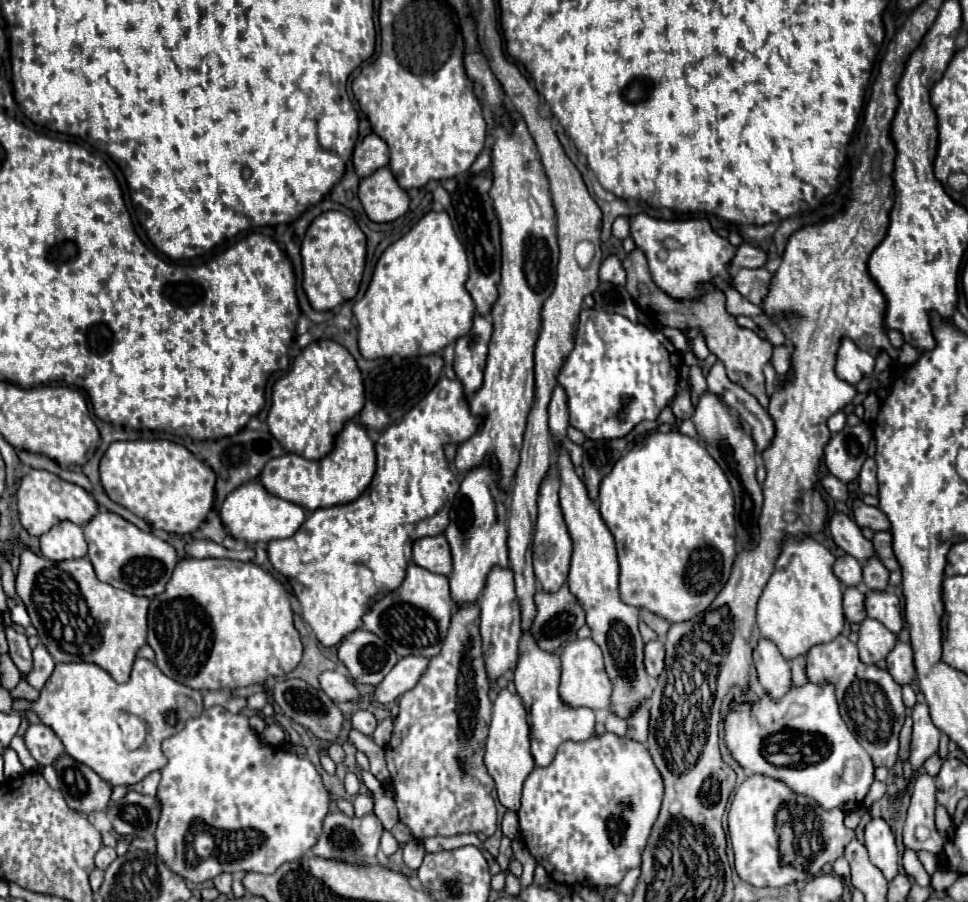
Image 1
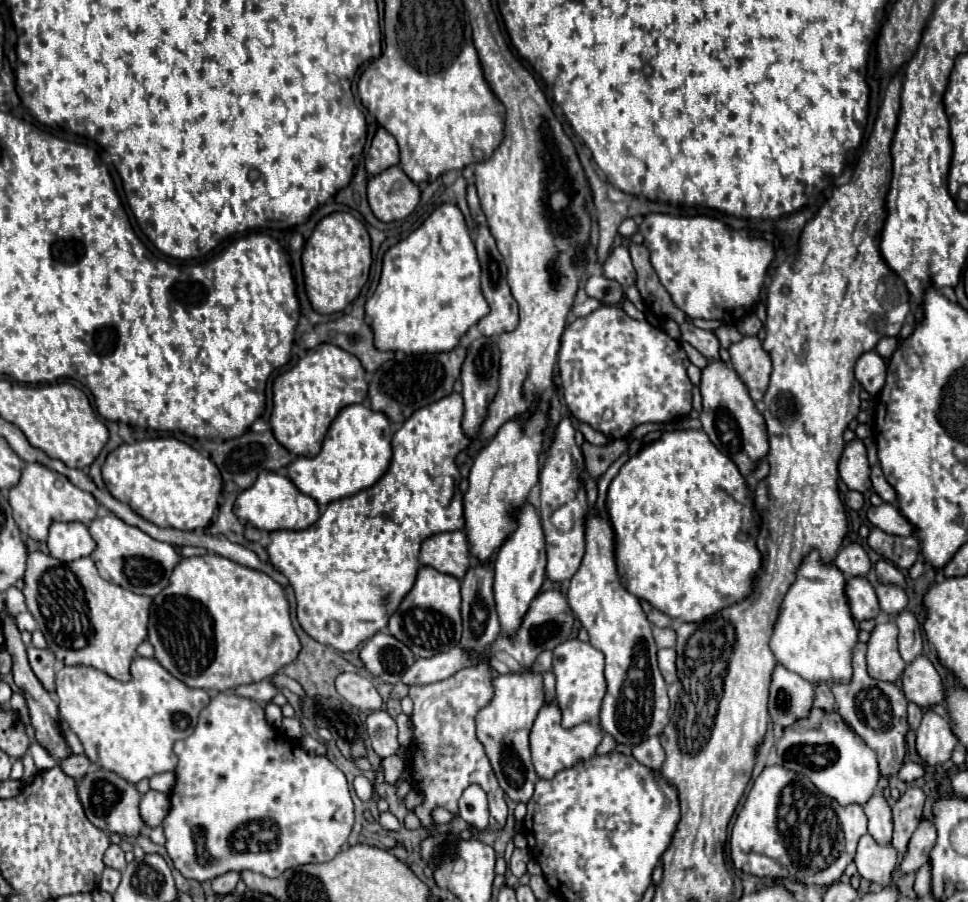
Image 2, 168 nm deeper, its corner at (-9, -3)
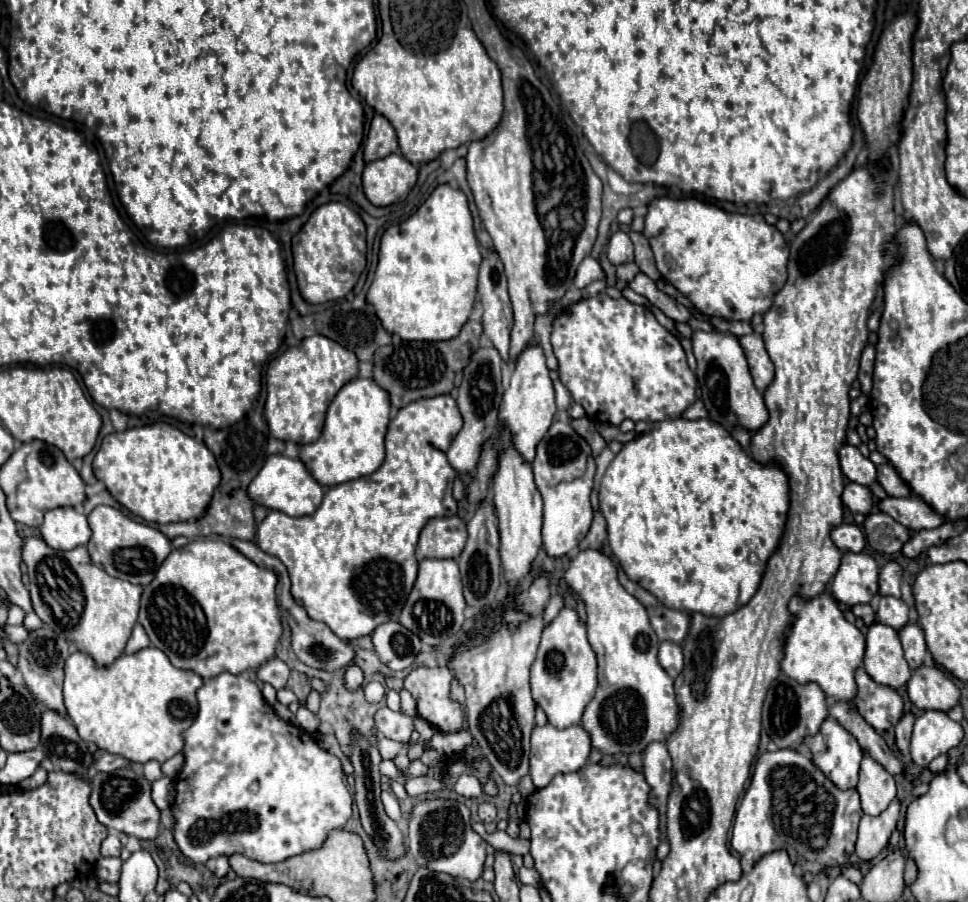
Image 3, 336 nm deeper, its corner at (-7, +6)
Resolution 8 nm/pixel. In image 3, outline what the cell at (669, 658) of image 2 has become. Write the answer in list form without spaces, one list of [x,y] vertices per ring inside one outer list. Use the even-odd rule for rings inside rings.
[[[661,642],[659,664],[667,670],[671,678],[677,678],[683,670],[683,648],[675,642]]]

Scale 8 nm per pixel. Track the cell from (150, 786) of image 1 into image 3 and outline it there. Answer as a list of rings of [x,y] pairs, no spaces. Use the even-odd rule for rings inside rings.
[[[179,752],[179,754],[175,754],[173,758],[169,758],[169,760],[165,760],[165,762],[163,762],[163,774],[165,774],[165,776],[169,776],[169,778],[175,778],[175,776],[181,772],[183,762],[185,762],[185,756],[183,756],[181,752]]]

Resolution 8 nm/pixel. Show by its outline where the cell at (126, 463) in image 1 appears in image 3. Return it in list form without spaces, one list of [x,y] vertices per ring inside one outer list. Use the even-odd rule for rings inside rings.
[[[165,422],[105,436],[93,460],[93,472],[121,506],[131,514],[141,516],[145,522],[157,524],[203,516],[213,490],[221,480],[215,456],[207,446]]]

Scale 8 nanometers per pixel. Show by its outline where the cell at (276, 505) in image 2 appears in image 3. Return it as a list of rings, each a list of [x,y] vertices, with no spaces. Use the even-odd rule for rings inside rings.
[[[273,454],[267,458],[259,474],[249,484],[249,496],[255,504],[261,504],[269,510],[279,510],[285,512],[287,516],[307,516],[319,508],[323,500],[323,488],[299,458]]]

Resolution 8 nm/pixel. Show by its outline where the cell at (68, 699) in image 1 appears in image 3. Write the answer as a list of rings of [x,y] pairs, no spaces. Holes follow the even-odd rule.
[[[147,646],[135,654],[123,654],[109,666],[95,666],[93,658],[85,652],[73,652],[65,662],[65,682],[63,682],[63,698],[65,708],[75,724],[79,736],[85,742],[95,742],[101,750],[125,756],[135,764],[145,764],[149,760],[165,762],[183,750],[183,732],[191,726],[197,714],[197,698],[195,692],[201,688],[201,678],[195,672],[175,668],[165,652],[159,648]]]

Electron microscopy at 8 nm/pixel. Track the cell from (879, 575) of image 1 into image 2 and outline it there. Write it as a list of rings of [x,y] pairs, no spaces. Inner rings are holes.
[[[879,583],[875,587],[877,597],[879,597],[879,605],[887,615],[897,615],[899,611],[905,609],[907,605],[907,595],[903,589],[899,589],[899,585],[887,585],[887,583]]]

